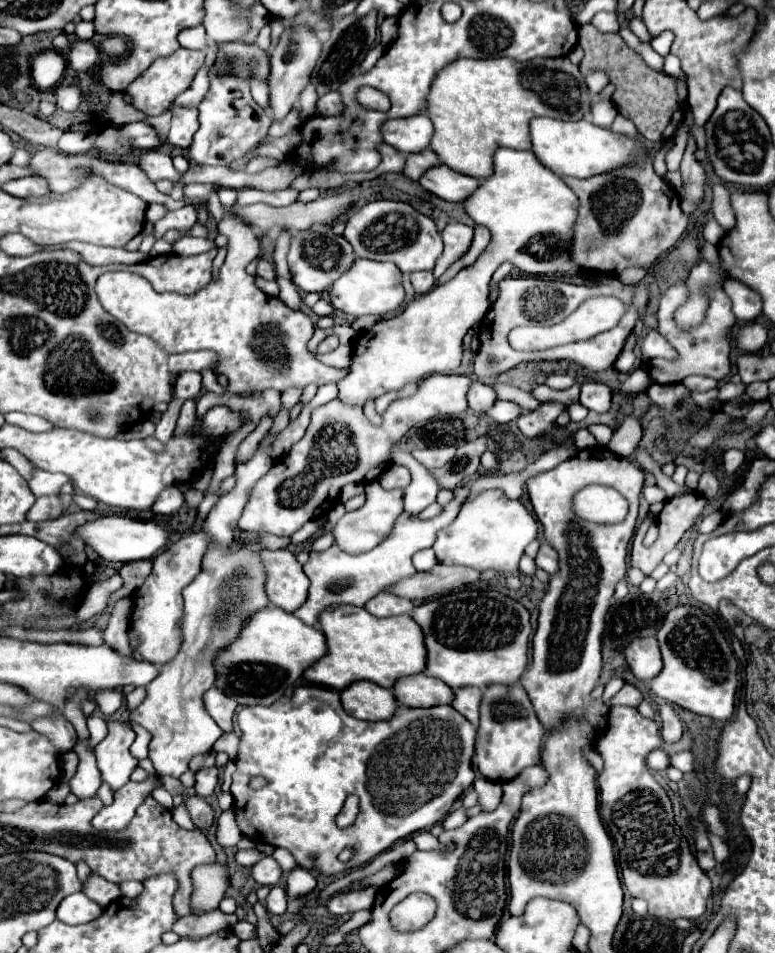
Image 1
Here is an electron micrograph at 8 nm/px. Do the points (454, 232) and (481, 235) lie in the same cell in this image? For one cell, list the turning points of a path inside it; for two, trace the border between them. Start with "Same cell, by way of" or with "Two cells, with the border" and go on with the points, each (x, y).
Two cells, with the border (435, 280), (438, 280), (456, 260), (459, 260), (467, 252), (467, 247), (470, 247), (471, 239), (473, 239), (474, 235), (473, 227)

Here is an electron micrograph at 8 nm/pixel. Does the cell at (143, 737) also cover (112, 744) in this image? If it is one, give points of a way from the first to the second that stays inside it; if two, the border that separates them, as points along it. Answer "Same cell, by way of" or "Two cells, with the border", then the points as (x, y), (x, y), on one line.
Two cells, with the border (130, 724), (136, 733), (136, 739), (130, 746), (130, 752), (139, 761)

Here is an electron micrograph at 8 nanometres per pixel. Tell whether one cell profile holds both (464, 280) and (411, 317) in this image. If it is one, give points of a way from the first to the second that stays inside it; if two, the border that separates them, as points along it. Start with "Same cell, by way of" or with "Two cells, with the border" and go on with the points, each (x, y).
Same cell, by way of (438, 306)

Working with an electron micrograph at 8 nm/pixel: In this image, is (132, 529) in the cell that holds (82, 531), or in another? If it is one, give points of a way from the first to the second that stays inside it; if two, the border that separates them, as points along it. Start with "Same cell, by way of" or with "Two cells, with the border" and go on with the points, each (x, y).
Same cell, by way of (107, 532)

